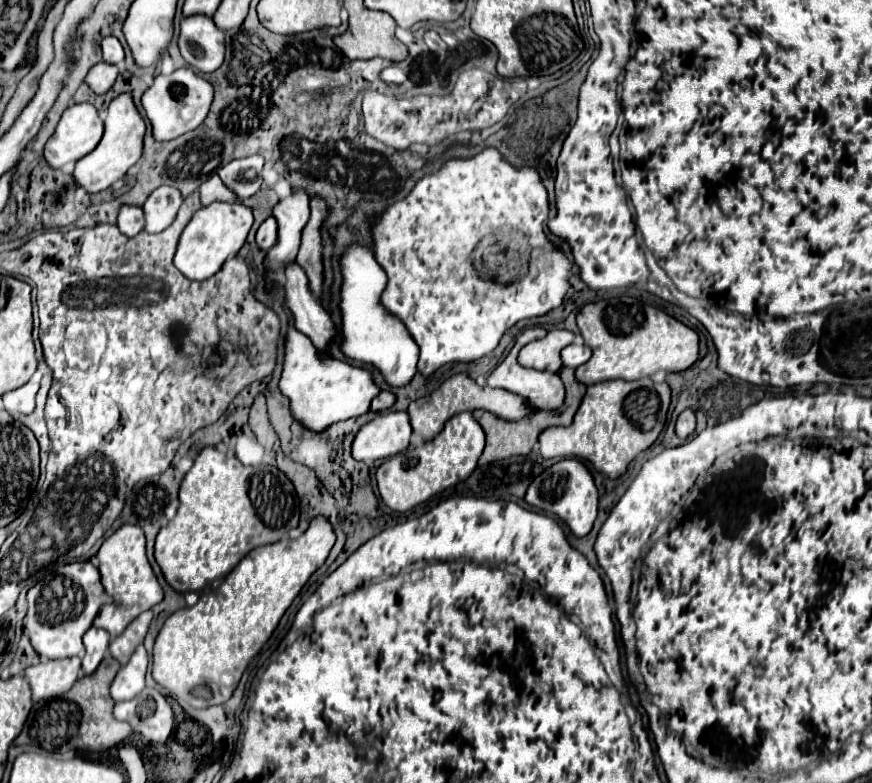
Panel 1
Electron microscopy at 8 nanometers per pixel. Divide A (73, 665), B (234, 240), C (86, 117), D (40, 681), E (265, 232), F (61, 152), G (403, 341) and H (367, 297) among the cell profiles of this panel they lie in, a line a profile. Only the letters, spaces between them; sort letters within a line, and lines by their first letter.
A D
B
C F
E
G H

